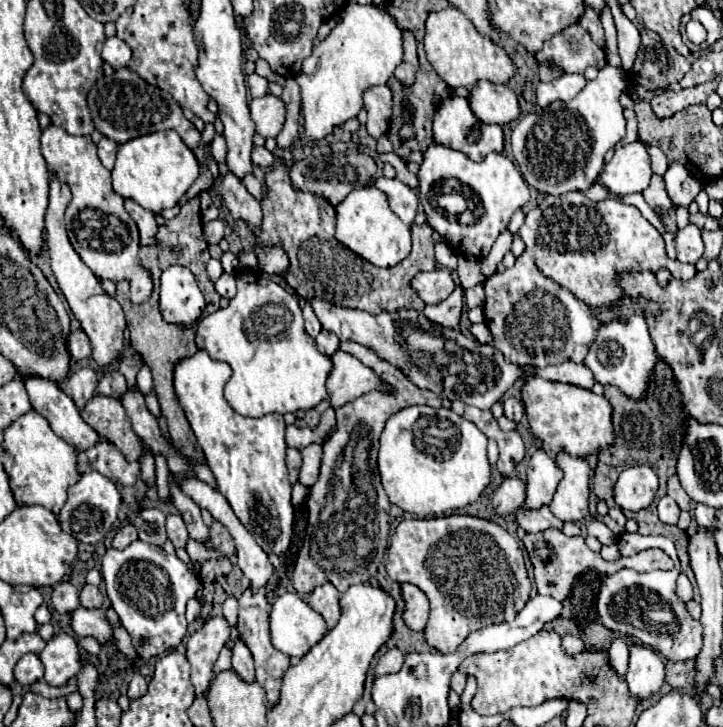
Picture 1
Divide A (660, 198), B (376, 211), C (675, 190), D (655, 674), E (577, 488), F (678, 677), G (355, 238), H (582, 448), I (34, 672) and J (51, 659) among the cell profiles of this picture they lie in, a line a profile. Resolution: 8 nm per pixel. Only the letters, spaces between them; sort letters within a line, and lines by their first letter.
A
B G
C
D
E
F
H
I
J

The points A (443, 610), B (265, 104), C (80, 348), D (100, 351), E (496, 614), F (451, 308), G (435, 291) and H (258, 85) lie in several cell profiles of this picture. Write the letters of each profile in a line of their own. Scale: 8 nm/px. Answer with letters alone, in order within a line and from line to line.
A E
B
C
D
F
G
H

